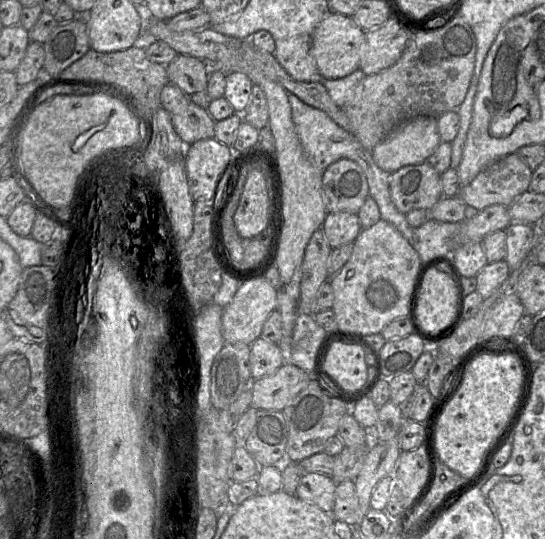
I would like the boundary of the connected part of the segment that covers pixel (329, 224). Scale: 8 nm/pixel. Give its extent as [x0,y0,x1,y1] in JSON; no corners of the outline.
[321,212,362,249]

